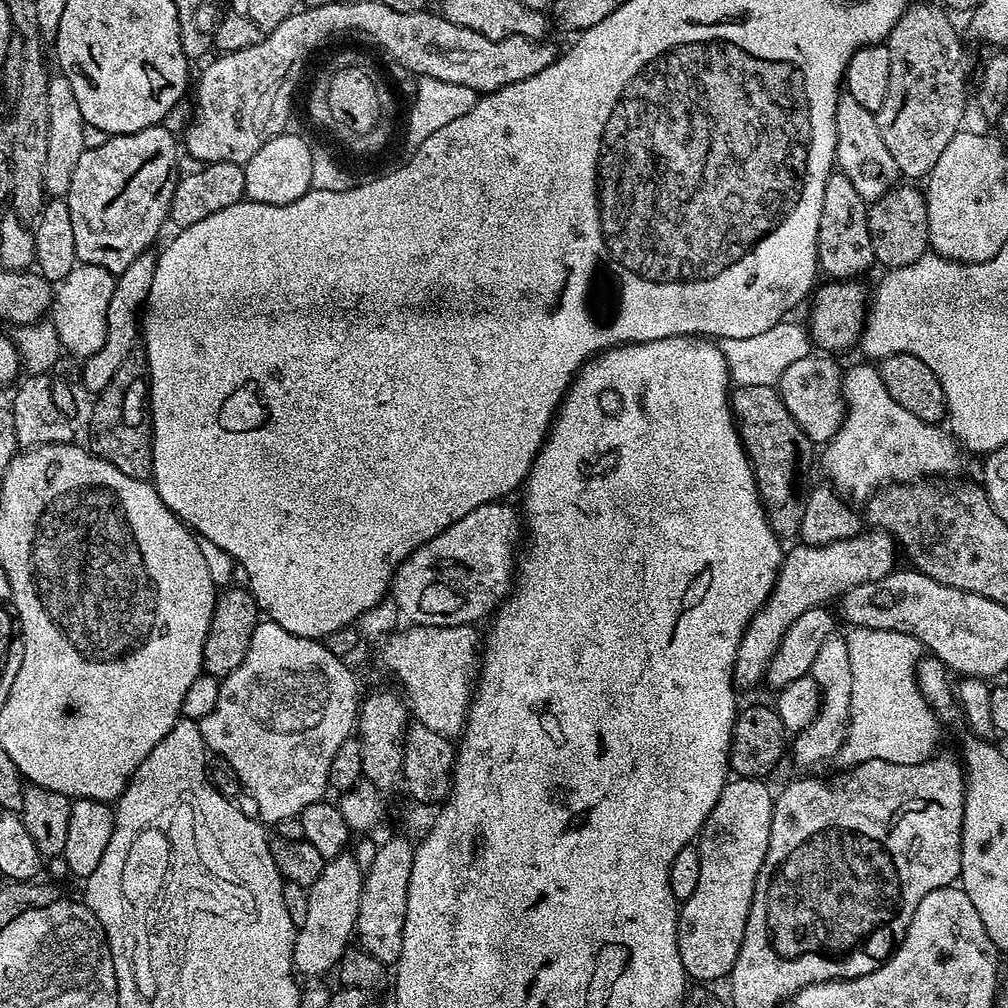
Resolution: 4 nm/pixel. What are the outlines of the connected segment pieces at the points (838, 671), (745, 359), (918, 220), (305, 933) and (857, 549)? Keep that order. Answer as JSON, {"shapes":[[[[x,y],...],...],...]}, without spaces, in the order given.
{"shapes":[[[[839,635],[832,637],[819,648],[818,654],[814,657],[814,666],[810,673],[818,682],[820,687],[820,713],[810,722],[808,728],[795,733],[793,742],[790,744],[790,756],[793,756],[804,770],[812,770],[815,764],[823,760],[831,761],[844,740],[844,733],[848,726],[848,715],[850,714],[850,690],[852,679],[850,678],[850,650],[847,639]]],[[[781,322],[770,326],[763,334],[754,334],[754,338],[730,338],[719,341],[720,350],[726,358],[728,375],[736,386],[779,385],[782,374],[798,358],[806,358],[813,351],[814,345],[810,333],[803,323],[788,324]]],[[[900,182],[881,200],[871,201],[868,209],[870,242],[874,246],[876,264],[884,264],[885,269],[910,266],[910,262],[918,262],[918,258],[929,251],[926,202],[923,191],[916,187],[912,182]]],[[[341,854],[325,863],[318,882],[308,889],[310,910],[306,914],[306,922],[298,926],[292,959],[293,969],[301,977],[324,976],[331,968],[333,971],[339,965],[344,951],[353,943],[358,906],[364,889],[364,874],[352,854]]],[[[862,530],[856,536],[829,544],[793,544],[796,545],[789,552],[787,549],[783,553],[780,573],[776,576],[776,585],[767,602],[742,634],[734,669],[737,685],[756,684],[764,680],[770,658],[774,658],[774,650],[778,650],[780,639],[790,626],[794,626],[800,615],[806,614],[806,610],[827,605],[866,582],[878,582],[897,567],[898,545],[883,530]]]]}

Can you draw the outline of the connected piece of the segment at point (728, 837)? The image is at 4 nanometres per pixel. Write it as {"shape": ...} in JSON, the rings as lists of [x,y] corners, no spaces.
{"shape":[[[732,778],[725,784],[714,810],[706,818],[698,837],[700,861],[698,887],[678,908],[678,958],[682,958],[685,977],[692,982],[712,982],[731,977],[732,967],[738,958],[742,938],[746,934],[746,918],[758,882],[758,870],[770,846],[770,822],[774,814],[774,792],[760,778]]]}

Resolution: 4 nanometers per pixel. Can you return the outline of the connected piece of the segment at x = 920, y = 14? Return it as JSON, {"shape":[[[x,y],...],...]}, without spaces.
{"shape":[[[909,3],[886,41],[890,50],[890,87],[886,89],[886,102],[882,102],[876,113],[876,121],[882,142],[886,142],[890,158],[894,158],[897,173],[912,182],[919,181],[919,176],[920,179],[927,177],[934,162],[938,162],[942,155],[942,150],[946,150],[950,138],[961,131],[964,107],[970,104],[970,88],[964,85],[964,48],[960,45],[960,36],[951,18],[943,7]]]}

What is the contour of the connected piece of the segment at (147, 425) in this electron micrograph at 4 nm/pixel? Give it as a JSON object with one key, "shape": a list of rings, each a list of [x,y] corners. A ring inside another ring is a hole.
{"shape":[[[143,351],[131,352],[118,366],[114,378],[110,378],[110,386],[95,397],[96,405],[92,408],[92,444],[91,451],[101,456],[110,466],[118,466],[122,474],[130,474],[130,478],[148,480],[152,475],[152,413],[148,395],[148,358]]]}

